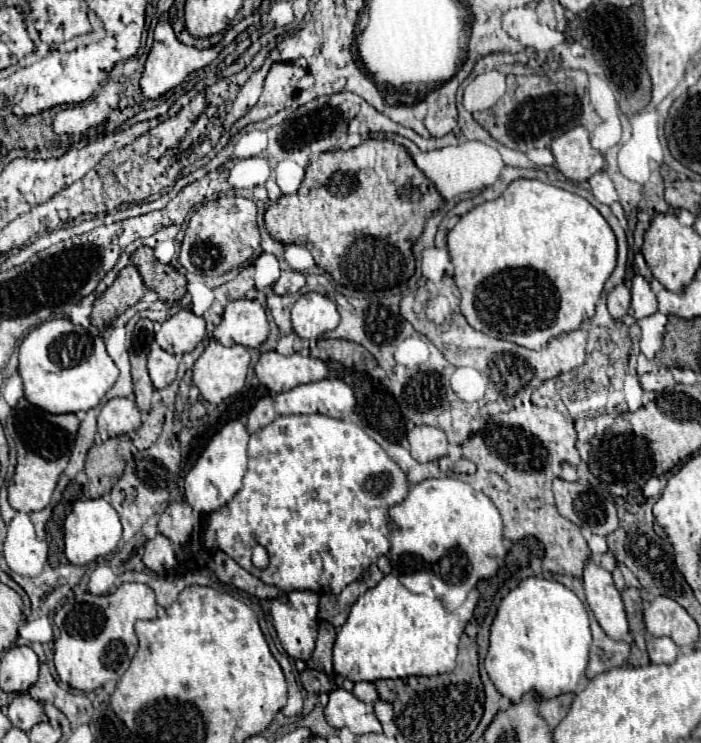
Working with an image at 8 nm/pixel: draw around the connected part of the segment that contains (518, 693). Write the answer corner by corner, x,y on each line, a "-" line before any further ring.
526,578
518,584
518,588
508,592
498,608
490,630
490,650
484,660
484,668
492,684
496,684
496,690
514,704
518,704
526,692
536,692
544,700
550,700
552,696
562,696
564,692
576,692
590,660
592,642
594,636
588,622
588,612
572,590
554,580

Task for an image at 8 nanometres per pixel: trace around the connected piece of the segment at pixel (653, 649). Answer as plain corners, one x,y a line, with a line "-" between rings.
666,636
648,638
648,654
654,664
672,664
678,656
678,646

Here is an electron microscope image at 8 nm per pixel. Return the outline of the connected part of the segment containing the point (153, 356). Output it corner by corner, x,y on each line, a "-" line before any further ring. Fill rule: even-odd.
152,344
152,350
148,354
148,372
152,378
154,388
166,388
174,382
178,370
178,360
162,350
158,344

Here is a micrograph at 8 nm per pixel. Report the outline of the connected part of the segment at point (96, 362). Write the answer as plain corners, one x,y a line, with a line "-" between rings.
56,318
34,328
20,344
20,378
30,404
50,412
66,414
90,410
118,380
118,368
106,352
104,340
66,318

